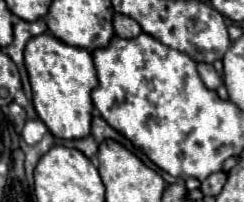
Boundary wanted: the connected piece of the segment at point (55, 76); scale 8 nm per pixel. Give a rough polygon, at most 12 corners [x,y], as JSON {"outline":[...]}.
{"outline":[[41,34],[25,46],[37,116],[91,134],[91,52]]}

